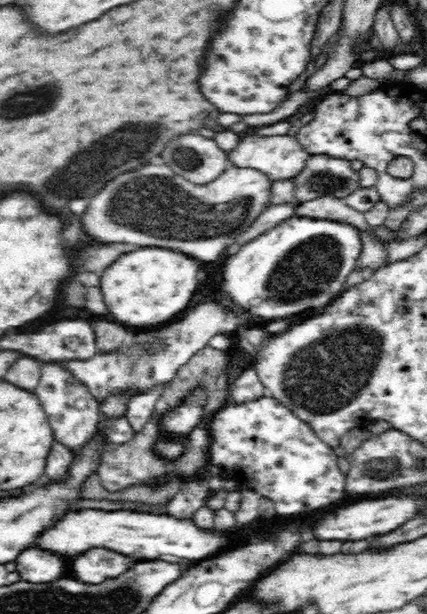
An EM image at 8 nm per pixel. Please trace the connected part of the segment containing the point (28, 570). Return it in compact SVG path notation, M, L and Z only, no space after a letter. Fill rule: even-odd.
M28 548L16 558L16 572L24 582L48 584L64 574L62 556L42 548Z

